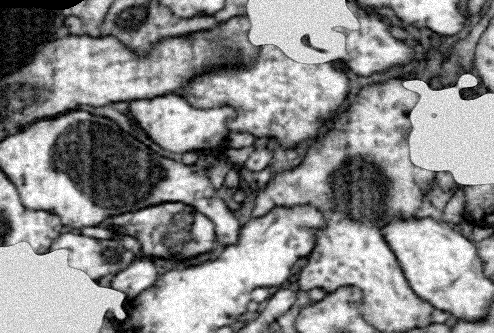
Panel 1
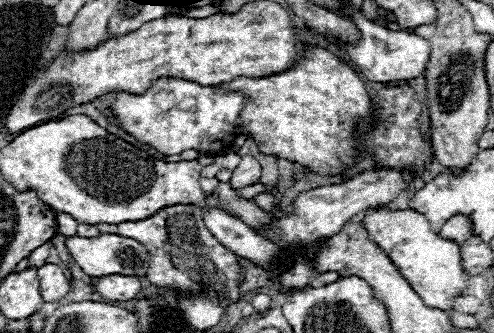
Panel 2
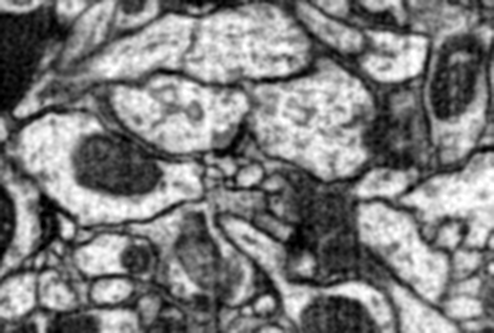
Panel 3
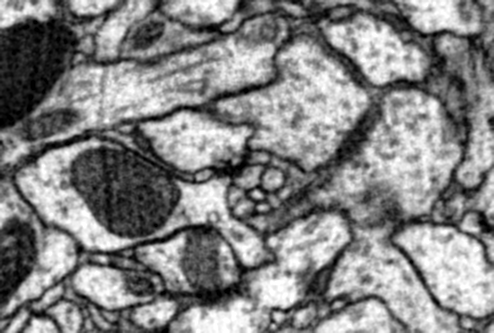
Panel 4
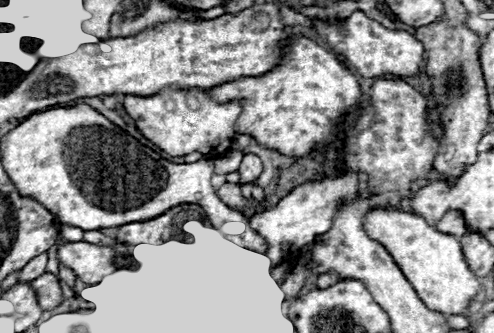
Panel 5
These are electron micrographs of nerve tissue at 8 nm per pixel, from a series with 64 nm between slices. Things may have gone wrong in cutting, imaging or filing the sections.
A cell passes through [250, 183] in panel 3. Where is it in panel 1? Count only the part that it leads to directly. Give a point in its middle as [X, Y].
[261, 158]

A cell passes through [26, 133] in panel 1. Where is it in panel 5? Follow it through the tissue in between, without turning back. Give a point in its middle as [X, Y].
[92, 175]

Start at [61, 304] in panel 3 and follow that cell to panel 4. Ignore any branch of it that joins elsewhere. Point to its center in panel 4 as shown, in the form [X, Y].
[69, 317]

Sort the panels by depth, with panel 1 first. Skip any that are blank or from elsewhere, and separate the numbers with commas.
1, 4, 5, 2, 3

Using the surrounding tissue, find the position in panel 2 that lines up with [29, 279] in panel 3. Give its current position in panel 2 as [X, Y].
[30, 273]

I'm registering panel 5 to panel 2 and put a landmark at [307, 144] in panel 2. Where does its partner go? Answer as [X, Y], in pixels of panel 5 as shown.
[305, 140]

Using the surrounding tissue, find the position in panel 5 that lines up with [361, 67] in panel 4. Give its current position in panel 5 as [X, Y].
[348, 58]

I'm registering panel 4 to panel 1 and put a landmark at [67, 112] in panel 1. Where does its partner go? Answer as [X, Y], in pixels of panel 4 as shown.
[77, 140]

